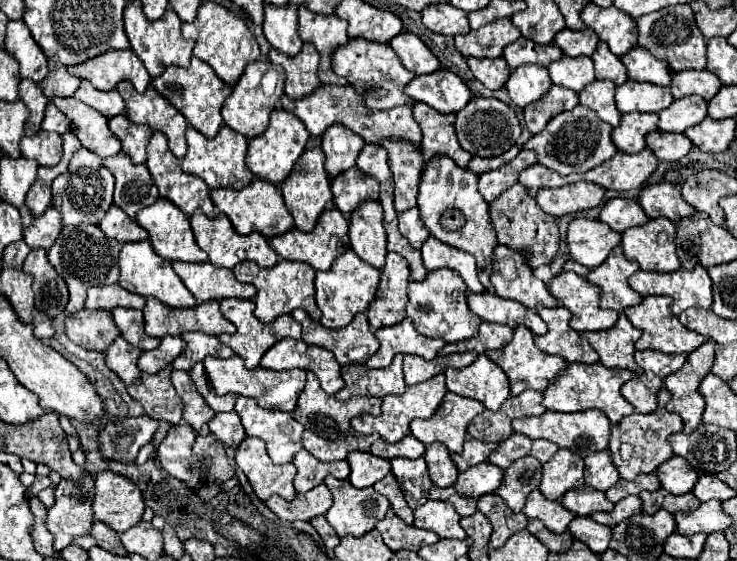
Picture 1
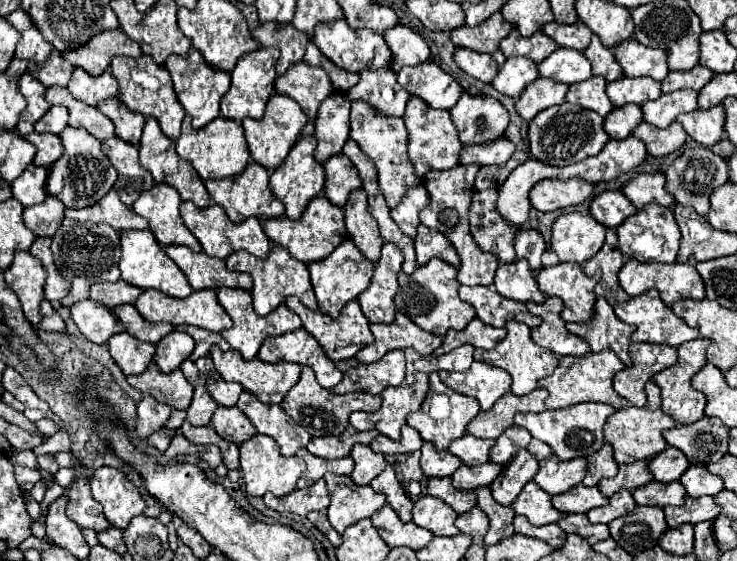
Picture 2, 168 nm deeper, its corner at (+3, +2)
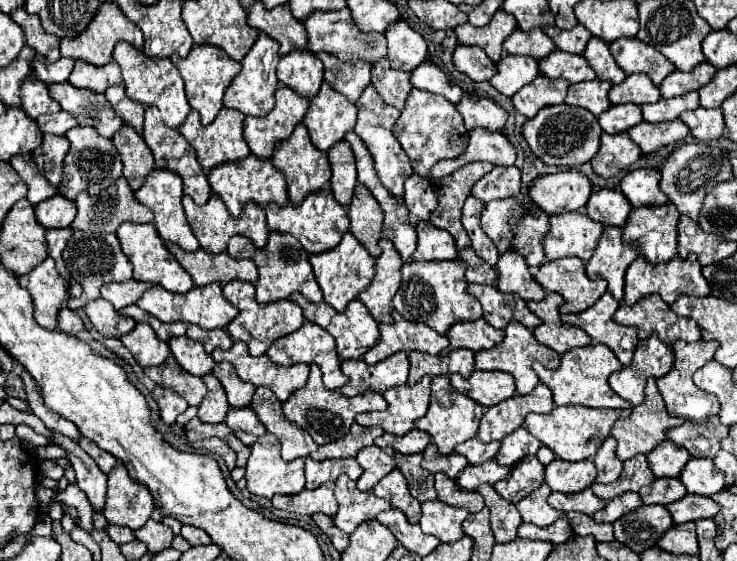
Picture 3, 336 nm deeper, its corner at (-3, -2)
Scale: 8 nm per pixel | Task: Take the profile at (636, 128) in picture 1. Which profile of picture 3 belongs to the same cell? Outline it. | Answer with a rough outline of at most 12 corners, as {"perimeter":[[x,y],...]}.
{"perimeter":[[632,103],[612,105],[598,117],[600,127],[618,135],[642,121]]}

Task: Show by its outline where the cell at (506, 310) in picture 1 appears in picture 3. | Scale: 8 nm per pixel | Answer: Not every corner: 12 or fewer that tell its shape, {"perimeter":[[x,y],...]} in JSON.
{"perimeter":[[470,283],[468,293],[480,301],[484,319],[496,329],[520,321],[528,329],[540,319],[516,295],[494,285]]}

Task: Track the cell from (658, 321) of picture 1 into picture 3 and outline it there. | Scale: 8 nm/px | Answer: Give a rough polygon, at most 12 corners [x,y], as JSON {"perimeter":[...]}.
{"perimeter":[[658,295],[632,307],[614,319],[652,333],[666,345],[702,339],[696,321],[672,313]]}

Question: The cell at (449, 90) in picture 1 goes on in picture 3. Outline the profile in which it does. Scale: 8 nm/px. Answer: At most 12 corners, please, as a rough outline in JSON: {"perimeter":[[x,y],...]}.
{"perimeter":[[432,61],[410,73],[416,89],[458,103],[462,89]]}

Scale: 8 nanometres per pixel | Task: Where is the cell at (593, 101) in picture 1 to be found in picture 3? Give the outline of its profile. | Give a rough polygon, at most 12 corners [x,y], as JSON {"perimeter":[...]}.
{"perimeter":[[610,81],[570,85],[566,103],[598,117],[610,107]]}

